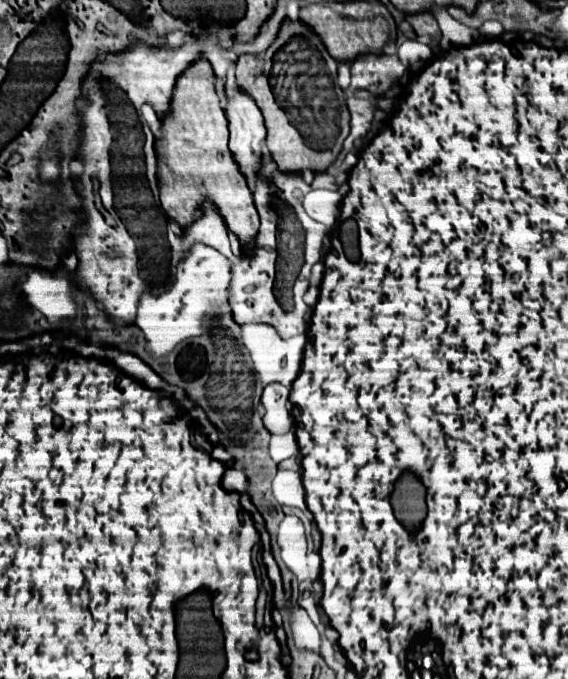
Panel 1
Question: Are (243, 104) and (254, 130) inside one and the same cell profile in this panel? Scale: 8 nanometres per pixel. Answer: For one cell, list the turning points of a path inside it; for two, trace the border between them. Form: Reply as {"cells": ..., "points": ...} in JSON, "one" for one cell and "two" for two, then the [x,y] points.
{"cells":"one","points":[[244,117]]}

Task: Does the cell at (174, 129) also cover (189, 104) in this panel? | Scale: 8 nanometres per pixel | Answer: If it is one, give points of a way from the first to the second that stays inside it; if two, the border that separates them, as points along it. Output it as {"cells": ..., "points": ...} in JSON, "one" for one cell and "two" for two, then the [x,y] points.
{"cells":"one","points":[[186,117]]}

